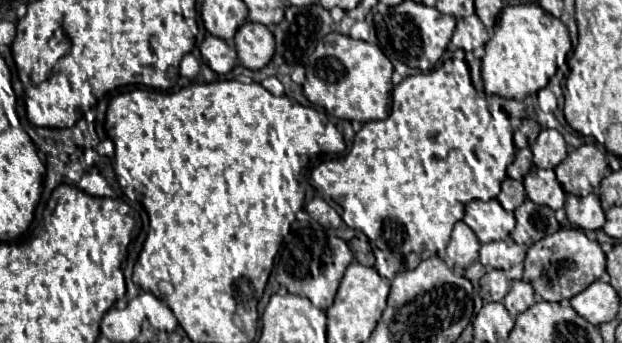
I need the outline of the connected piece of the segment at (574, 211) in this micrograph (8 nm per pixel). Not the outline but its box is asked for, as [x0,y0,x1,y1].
[564,194,606,230]

